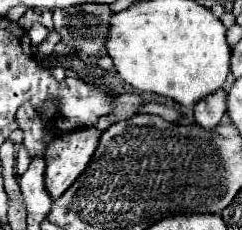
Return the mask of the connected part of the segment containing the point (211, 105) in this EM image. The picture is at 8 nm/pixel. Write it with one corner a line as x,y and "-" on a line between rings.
217,91
217,95
209,95
205,103
197,103
195,121
203,129
213,129
221,123
221,117
225,115
225,95
225,91

